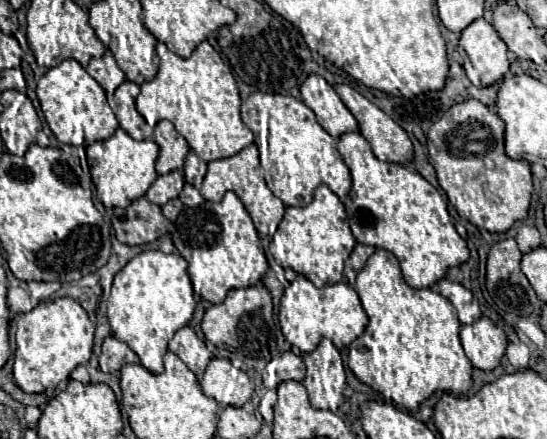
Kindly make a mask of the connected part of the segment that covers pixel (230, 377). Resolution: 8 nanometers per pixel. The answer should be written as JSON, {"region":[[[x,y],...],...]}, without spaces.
{"region":[[[224,358],[210,360],[200,386],[206,396],[214,398],[222,406],[244,406],[254,392],[248,374],[234,368],[230,360]]]}

